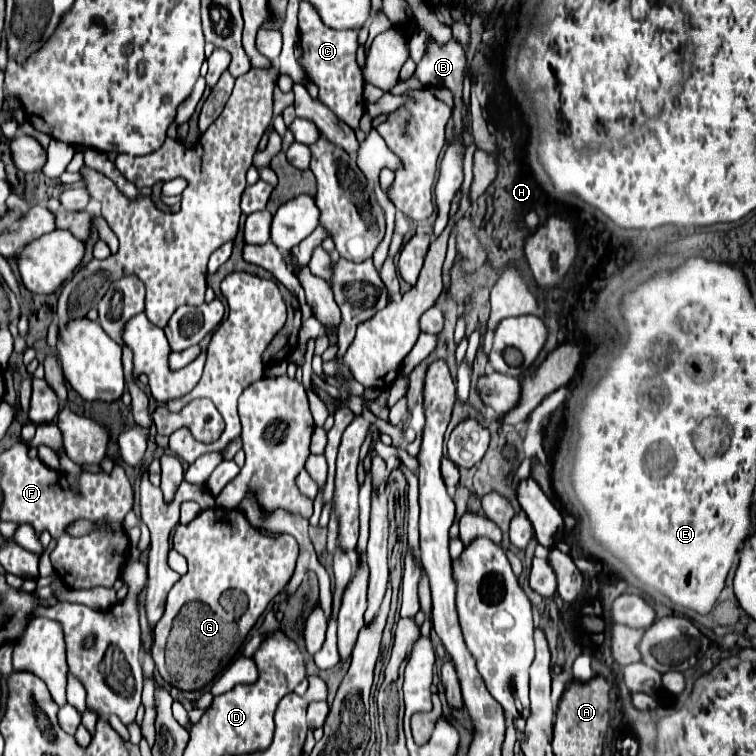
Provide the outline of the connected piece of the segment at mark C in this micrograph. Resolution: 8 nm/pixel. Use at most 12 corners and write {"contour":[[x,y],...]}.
{"contour":[[300,2],[306,76],[318,100],[356,128],[364,82],[356,30],[324,26]]}

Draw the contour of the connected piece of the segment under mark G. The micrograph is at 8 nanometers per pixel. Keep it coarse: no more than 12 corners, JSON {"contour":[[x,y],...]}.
{"contour":[[238,508],[202,510],[172,546],[152,658],[198,690],[234,660],[300,548]]}

